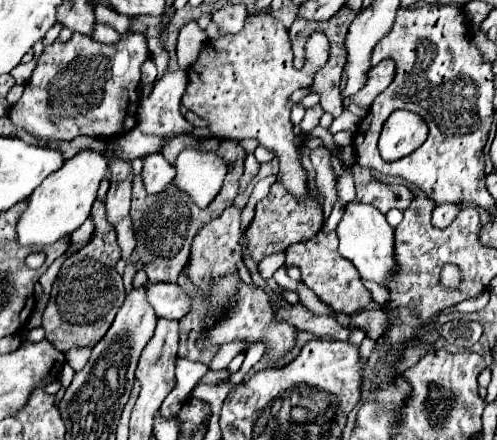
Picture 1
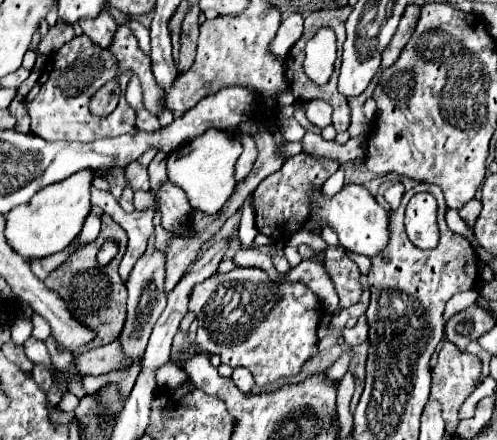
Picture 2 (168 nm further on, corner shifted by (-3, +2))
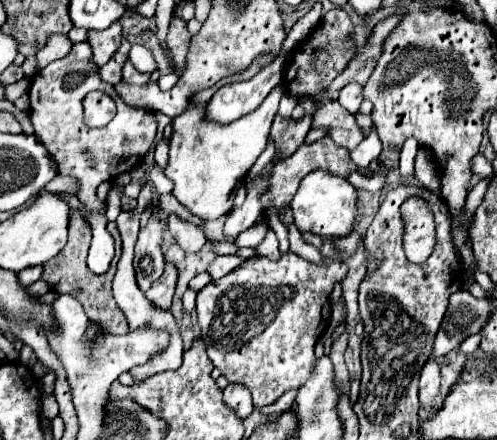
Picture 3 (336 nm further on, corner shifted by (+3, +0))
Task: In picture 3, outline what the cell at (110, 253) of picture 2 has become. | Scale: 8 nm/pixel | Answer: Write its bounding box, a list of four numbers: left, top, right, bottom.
[28,42,158,274]

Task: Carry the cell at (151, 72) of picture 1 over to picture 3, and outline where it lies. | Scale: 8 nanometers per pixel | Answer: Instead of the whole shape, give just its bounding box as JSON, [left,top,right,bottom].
[130,44,156,72]

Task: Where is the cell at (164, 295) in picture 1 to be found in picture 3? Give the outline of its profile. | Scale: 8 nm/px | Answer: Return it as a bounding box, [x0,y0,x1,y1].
[196,252,346,408]

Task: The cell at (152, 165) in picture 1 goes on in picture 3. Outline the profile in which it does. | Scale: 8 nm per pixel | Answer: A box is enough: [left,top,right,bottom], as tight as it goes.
[166,214,206,252]

